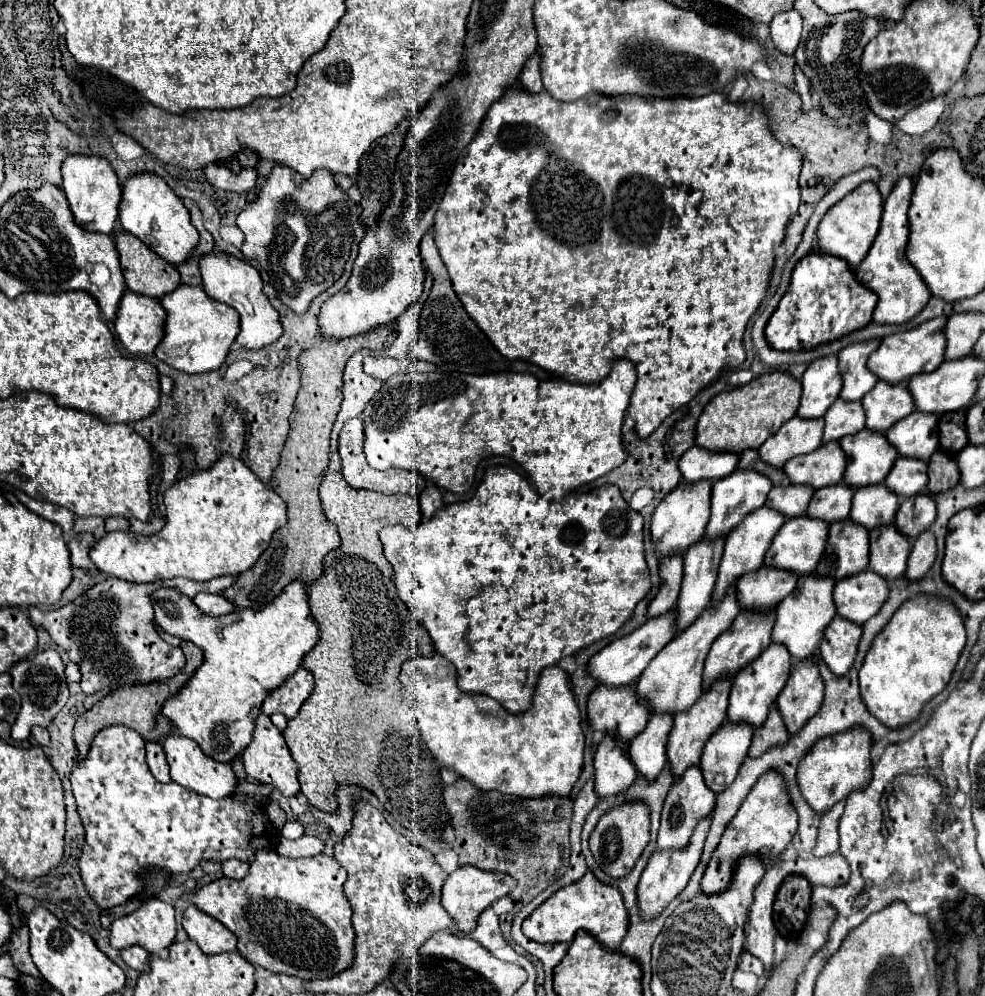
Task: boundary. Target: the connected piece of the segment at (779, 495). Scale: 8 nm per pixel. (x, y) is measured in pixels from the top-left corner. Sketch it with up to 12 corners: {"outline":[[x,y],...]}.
{"outline":[[804,484],[774,486],[766,504],[788,518],[806,512],[814,494]]}

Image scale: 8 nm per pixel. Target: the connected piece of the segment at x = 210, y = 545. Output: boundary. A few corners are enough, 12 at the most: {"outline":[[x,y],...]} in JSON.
{"outline":[[242,460],[164,494],[158,534],[110,532],[90,558],[128,582],[238,576],[288,520]]}

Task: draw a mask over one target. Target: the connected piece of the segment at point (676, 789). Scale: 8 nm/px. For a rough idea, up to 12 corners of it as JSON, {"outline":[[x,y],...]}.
{"outline":[[700,766],[670,786],[658,848],[686,846],[714,810]]}

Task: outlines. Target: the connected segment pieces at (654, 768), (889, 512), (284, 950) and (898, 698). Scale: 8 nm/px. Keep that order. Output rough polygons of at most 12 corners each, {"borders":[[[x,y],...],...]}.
{"borders":[[[652,714],[632,738],[638,774],[656,778],[668,762],[672,714]],[[886,484],[862,486],[850,518],[872,530],[890,524],[898,496]],[[258,850],[190,902],[276,974],[354,962],[346,870]],[[934,594],[876,634],[860,694],[888,728],[946,688],[964,620]]]}

